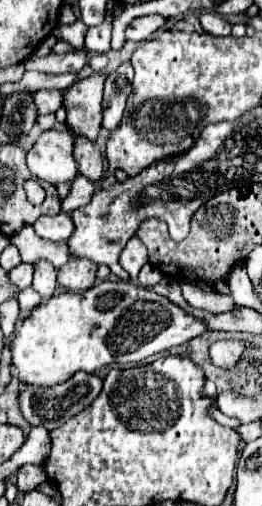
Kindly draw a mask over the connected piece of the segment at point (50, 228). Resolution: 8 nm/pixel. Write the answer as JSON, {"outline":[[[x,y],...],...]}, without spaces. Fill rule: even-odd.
{"outline":[[[60,212],[60,216],[42,216],[34,224],[36,234],[46,240],[68,240],[72,228],[74,228],[72,218],[64,212]]]}

